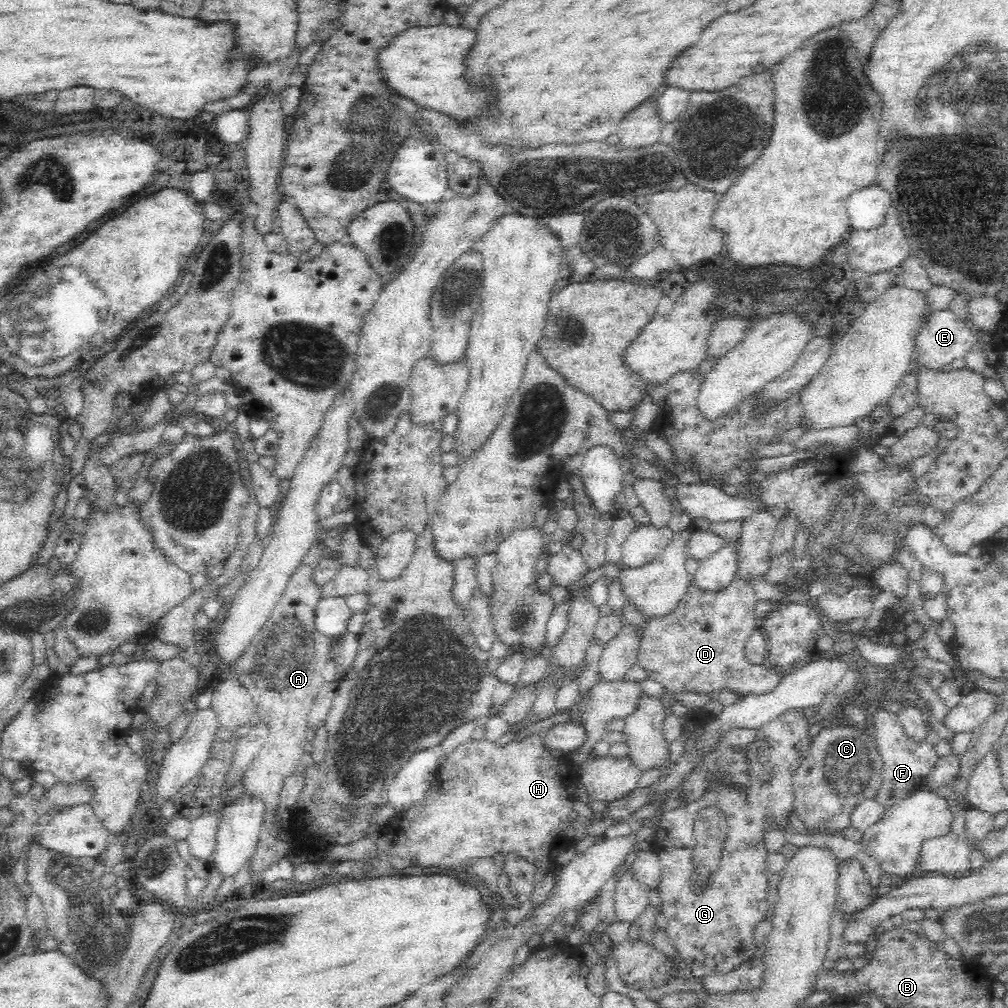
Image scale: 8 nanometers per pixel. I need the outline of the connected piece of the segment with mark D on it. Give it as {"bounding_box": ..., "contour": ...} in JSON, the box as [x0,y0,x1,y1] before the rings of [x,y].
{"bounding_box":[637,577,782,697],"contour":[[[735,577],[732,584],[721,591],[701,589],[700,595],[699,598],[696,594],[684,594],[674,612],[647,620],[637,653],[637,663],[647,672],[647,678],[662,684],[663,690],[671,694],[695,692],[714,696],[718,691],[727,689],[743,697],[750,693],[760,694],[772,690],[778,684],[782,673],[763,665],[754,667],[744,661],[745,643],[758,630],[757,617],[754,615],[757,599],[752,586]]]}

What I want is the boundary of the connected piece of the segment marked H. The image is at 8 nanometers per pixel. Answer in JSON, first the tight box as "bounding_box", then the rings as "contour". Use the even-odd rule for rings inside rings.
{"bounding_box":[375,733,580,878],"contour":[[[531,733],[530,736],[526,736],[522,740],[514,739],[504,744],[504,746],[498,746],[494,741],[488,740],[485,737],[479,740],[471,736],[466,742],[460,744],[451,752],[448,752],[442,762],[438,762],[437,770],[432,773],[428,794],[426,794],[424,800],[419,800],[410,806],[410,808],[397,813],[388,824],[382,827],[381,835],[375,841],[377,859],[382,866],[392,866],[396,870],[404,870],[404,868],[416,865],[420,866],[421,870],[422,868],[442,868],[442,870],[468,872],[468,870],[472,870],[472,862],[476,858],[492,858],[494,854],[516,852],[520,858],[524,858],[524,860],[530,863],[530,866],[534,867],[534,878],[544,878],[546,872],[550,872],[557,867],[556,857],[561,851],[566,850],[572,844],[572,841],[565,836],[567,830],[571,827],[570,813],[573,803],[570,799],[567,799],[566,788],[570,787],[575,790],[578,787],[577,785],[580,783],[578,780],[580,766],[574,766],[568,760],[568,753],[562,754],[559,758],[552,756],[549,750],[544,749],[540,745],[540,733]]]}

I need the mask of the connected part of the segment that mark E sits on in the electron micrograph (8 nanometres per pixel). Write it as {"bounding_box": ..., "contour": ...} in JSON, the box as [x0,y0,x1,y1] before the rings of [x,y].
{"bounding_box":[915,308,977,369],"contour":[[[949,308],[928,314],[924,325],[915,337],[919,366],[941,369],[945,364],[951,364],[955,358],[964,357],[972,350],[972,347],[977,345],[974,335],[974,328],[971,324],[964,323]]]}

